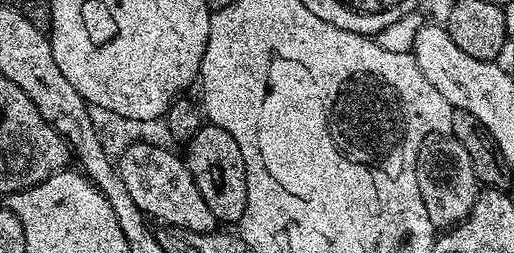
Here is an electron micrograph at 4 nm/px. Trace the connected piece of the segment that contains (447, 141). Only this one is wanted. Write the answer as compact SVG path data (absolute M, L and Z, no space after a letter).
M431 135L423 139L416 159L416 181L420 183L420 195L424 199L424 207L428 207L430 222L438 231L449 231L459 225L472 211L480 192L480 182L472 167L472 159L468 159L464 143L457 141L453 135Z

